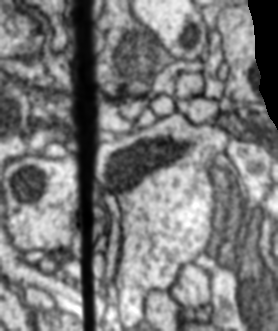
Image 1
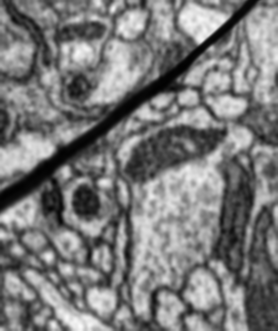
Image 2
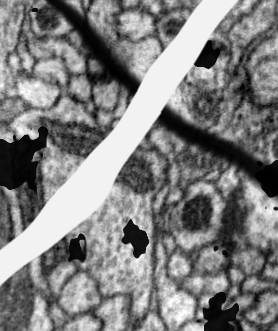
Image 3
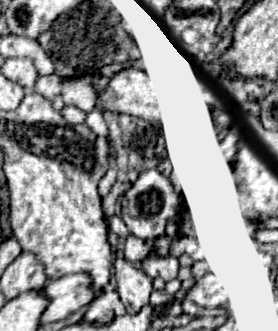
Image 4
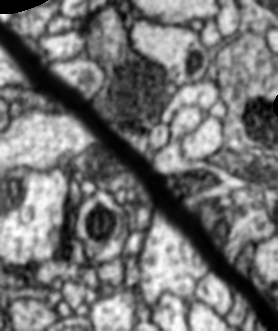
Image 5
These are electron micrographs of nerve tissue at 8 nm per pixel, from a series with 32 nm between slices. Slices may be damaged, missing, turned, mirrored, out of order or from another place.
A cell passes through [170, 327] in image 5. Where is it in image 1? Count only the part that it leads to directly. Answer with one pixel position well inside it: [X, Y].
[164, 313]

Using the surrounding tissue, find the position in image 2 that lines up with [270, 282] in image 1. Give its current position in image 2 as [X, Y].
[277, 292]

